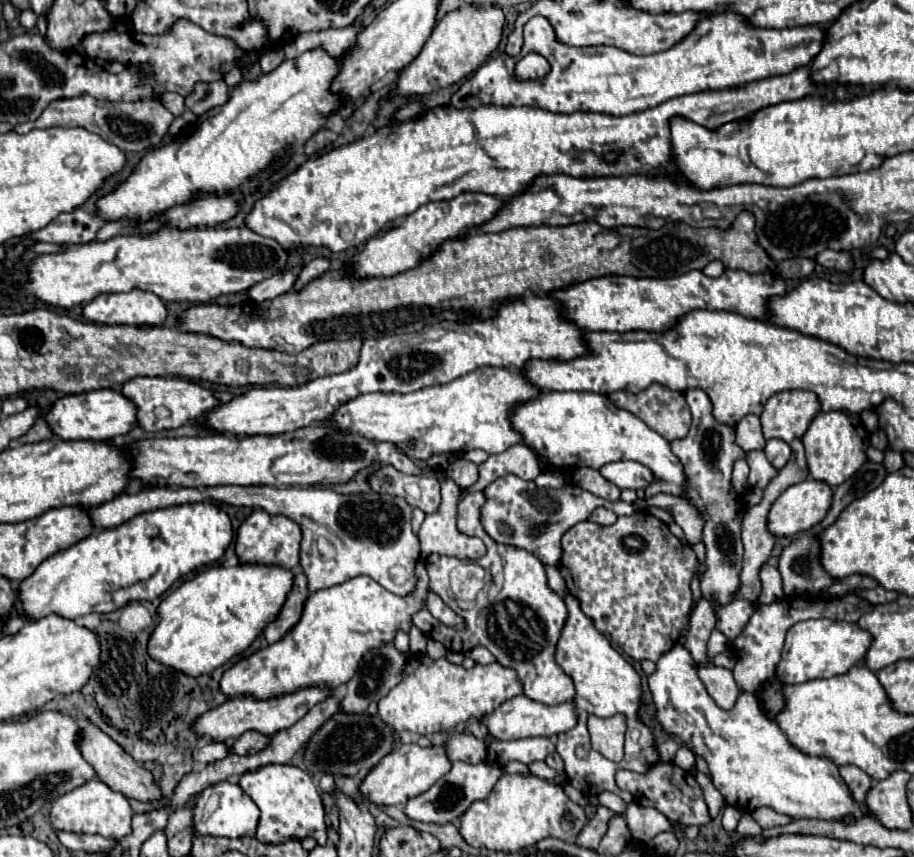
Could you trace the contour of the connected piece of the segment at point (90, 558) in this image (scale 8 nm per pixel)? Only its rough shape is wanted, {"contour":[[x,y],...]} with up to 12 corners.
{"contour":[[212,501],[146,511],[20,583],[30,619],[154,601],[232,543]]}

